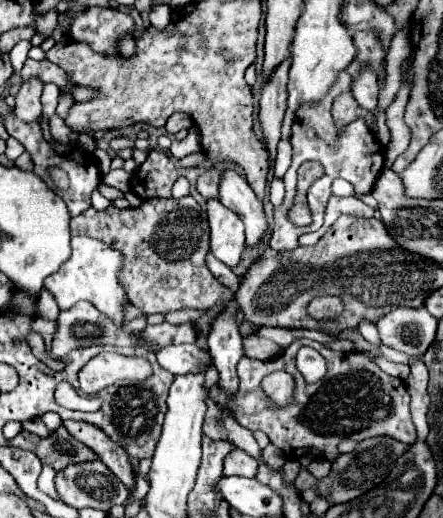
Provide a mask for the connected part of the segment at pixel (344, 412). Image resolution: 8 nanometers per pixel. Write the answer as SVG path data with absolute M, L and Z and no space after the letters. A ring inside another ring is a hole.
M295 340L285 352L269 362L241 358L237 364L239 374L239 392L235 398L227 398L217 386L211 388L209 396L225 406L237 422L255 432L261 430L269 436L271 444L283 450L285 456L303 456L311 452L317 458L325 458L333 462L337 458L337 444L343 438L351 438L355 442L375 438L375 436L391 436L403 444L413 444L417 440L415 424L409 412L409 392L407 384L401 378L393 378L385 374L375 362L359 352L333 352L317 342L301 342ZM301 346L315 348L327 360L327 374L307 384L301 372L295 366L295 354ZM275 370L287 370L295 380L293 402L279 408L271 402L271 398L261 390L261 380Z

